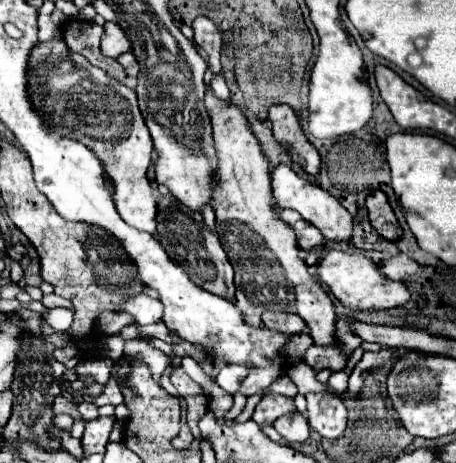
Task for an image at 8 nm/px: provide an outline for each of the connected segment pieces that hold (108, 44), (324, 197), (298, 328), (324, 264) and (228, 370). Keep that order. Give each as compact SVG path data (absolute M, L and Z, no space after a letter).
M106 22L104 24L104 36L102 36L102 54L110 58L118 58L124 52L132 50L132 44L124 30L116 26L116 22Z
M278 164L272 170L271 186L278 206L296 210L304 220L314 224L324 234L326 240L348 240L352 236L352 216L342 206L342 202L334 198L328 190L320 188L318 184L310 184L308 180L300 178L288 164Z
M264 312L262 314L262 324L270 330L276 330L276 332L282 332L286 336L292 336L292 334L300 334L306 324L300 316L296 314L286 314L286 312Z
M330 250L322 258L322 262L318 266L318 276L320 276L320 280L324 284L330 286L332 294L344 306L362 308L362 310L370 310L370 308L396 308L396 306L404 306L410 300L410 292L408 292L404 282L388 280L380 272L380 266L372 258L366 258L362 254L346 254L346 252L340 252L340 250Z
M222 366L220 374L216 376L216 384L224 388L228 394L236 394L242 378L244 378L244 366Z

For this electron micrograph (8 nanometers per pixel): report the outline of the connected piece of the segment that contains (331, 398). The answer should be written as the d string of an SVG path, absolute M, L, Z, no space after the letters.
M330 392L306 394L308 400L308 424L316 430L322 438L334 440L340 438L346 430L348 414L344 402Z

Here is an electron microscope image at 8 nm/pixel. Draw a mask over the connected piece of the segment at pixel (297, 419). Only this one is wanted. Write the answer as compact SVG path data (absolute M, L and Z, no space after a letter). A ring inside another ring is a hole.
M292 412L286 416L280 416L274 422L274 428L282 434L282 438L292 444L292 442L304 442L308 438L310 428L306 426L306 418L300 412Z

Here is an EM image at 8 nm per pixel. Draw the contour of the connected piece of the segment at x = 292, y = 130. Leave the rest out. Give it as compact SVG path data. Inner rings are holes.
M288 104L272 106L268 118L272 122L272 130L276 134L276 140L282 142L282 144L288 144L302 158L298 162L300 162L300 166L304 168L306 174L316 176L320 172L322 160L320 160L318 150L304 136L300 120L298 120L294 108L290 108Z

